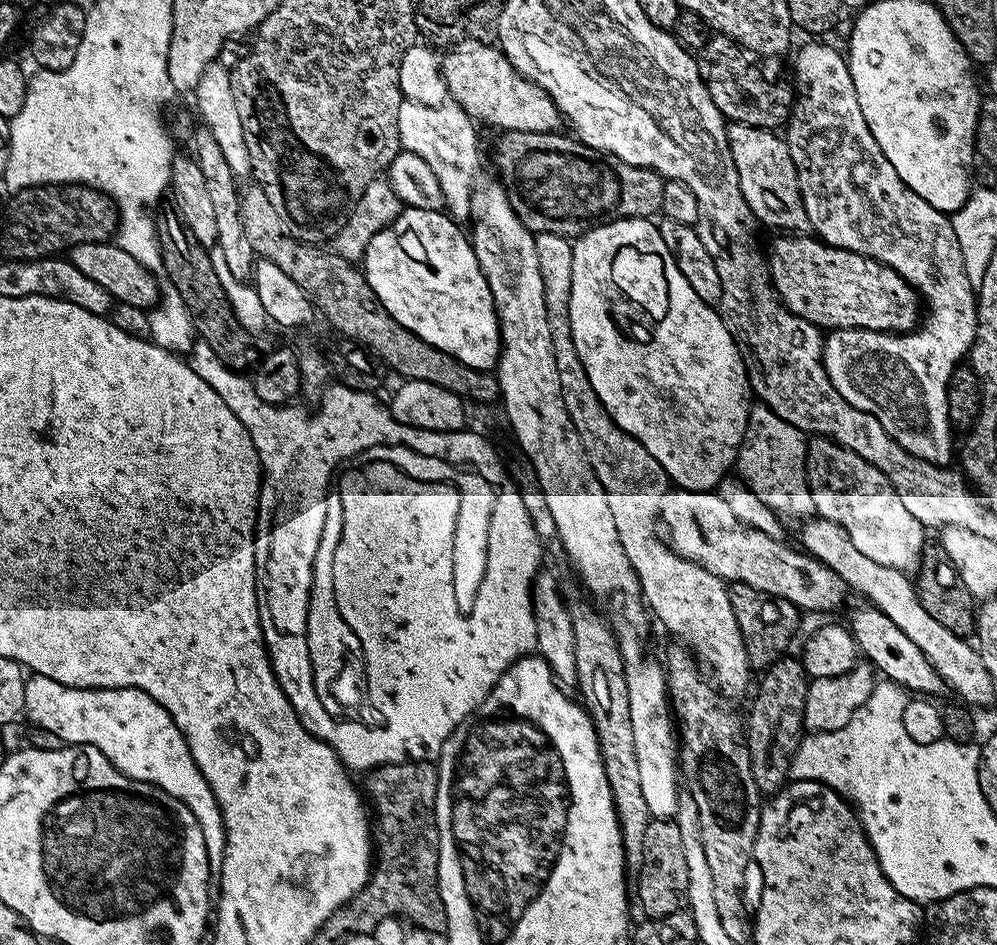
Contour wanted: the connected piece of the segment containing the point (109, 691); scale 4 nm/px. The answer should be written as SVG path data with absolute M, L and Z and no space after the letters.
M32 674L24 682L23 715L28 716L34 727L53 732L60 739L57 741L68 746L94 746L102 750L122 774L158 786L181 800L190 814L198 818L198 826L202 826L208 855L208 903L217 904L220 900L219 875L226 850L222 814L171 714L158 706L150 694L137 688L71 688L54 682L54 678Z

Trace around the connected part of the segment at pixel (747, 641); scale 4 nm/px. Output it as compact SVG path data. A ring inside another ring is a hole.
M740 583L728 584L730 606L734 610L734 618L738 622L738 630L742 634L742 642L746 646L748 663L753 669L768 669L775 660L789 651L792 639L800 628L801 609L795 608L786 598L778 598L762 593L753 586Z

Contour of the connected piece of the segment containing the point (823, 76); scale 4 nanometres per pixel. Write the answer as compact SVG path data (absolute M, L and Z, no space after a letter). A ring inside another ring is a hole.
M828 44L802 45L800 53L796 56L796 84L794 83L794 92L794 103L786 121L786 129L788 128L786 141L789 146L790 156L792 156L797 166L802 202L805 204L806 214L809 215L811 231L832 248L845 248L851 252L861 252L863 256L869 256L886 266L890 266L903 280L907 281L908 284L912 285L920 293L923 303L927 308L926 319L923 323L915 330L903 334L875 332L874 330L862 330L861 328L838 328L829 331L823 337L823 361L826 374L830 378L834 390L838 390L838 394L842 394L842 398L846 398L846 402L850 402L850 406L854 406L858 410L862 410L866 414L878 418L878 422L882 422L882 426L895 438L898 446L902 446L910 454L914 454L919 458L919 460L925 460L931 464L939 464L941 466L951 465L954 460L954 448L952 452L952 432L954 433L954 426L948 421L946 390L948 389L948 383L954 374L954 370L961 367L963 360L960 359L963 356L965 359L971 353L972 344L976 340L976 306L978 303L978 296L974 291L974 285L970 282L970 278L964 269L962 250L958 246L958 238L954 234L952 221L945 213L934 210L934 206L930 206L930 202L926 202L926 198L918 198L918 194L914 194L914 190L910 190L910 186L906 186L906 182L902 182L902 178L898 178L898 170L894 170L894 166L890 166L886 154L882 154L878 142L874 142L874 134L870 134L870 126L866 126L866 118L862 118L862 106L858 106L858 94L854 90L854 78L850 78L848 61L842 55L841 49L839 52L838 49L831 48Z

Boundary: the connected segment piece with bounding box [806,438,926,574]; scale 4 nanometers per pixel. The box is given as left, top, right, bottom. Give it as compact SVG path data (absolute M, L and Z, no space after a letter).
M827 438L807 441L806 467L808 489L812 491L812 506L817 517L842 526L846 534L850 534L850 542L873 562L909 574L919 569L926 547L926 529L910 510L906 510L886 474Z

